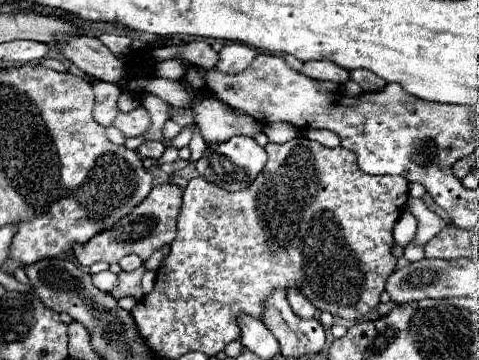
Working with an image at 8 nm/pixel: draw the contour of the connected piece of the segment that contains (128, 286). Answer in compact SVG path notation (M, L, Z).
M144 265L138 267L138 269L134 269L134 271L130 271L130 273L120 271L118 273L118 289L112 291L112 297L120 299L120 297L126 297L126 295L134 295L136 299L140 299L142 297L140 279L142 279L144 273L146 273L146 267Z

